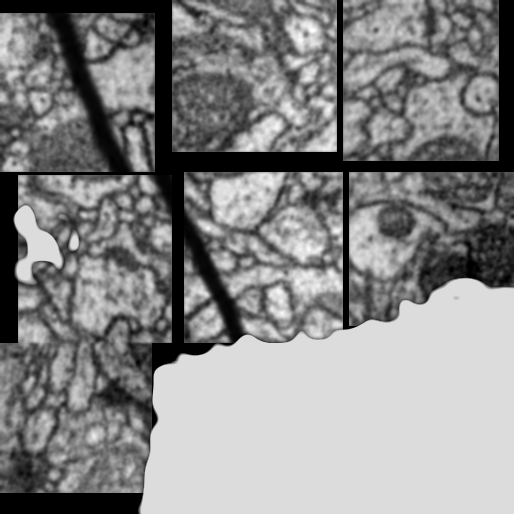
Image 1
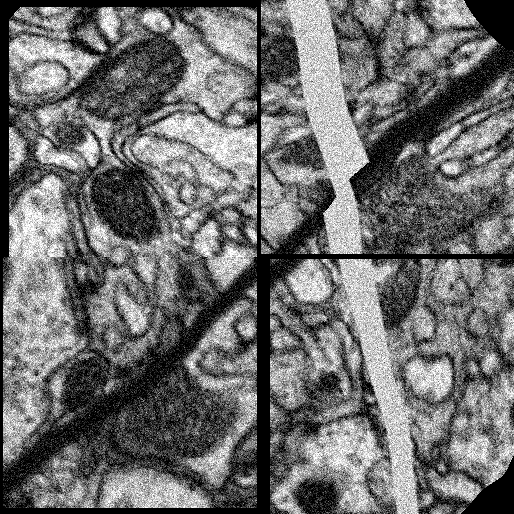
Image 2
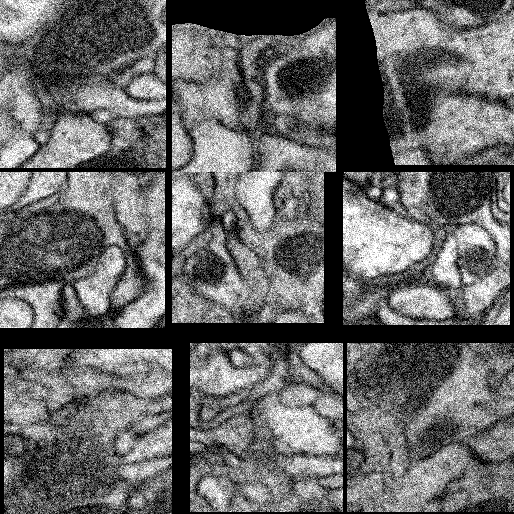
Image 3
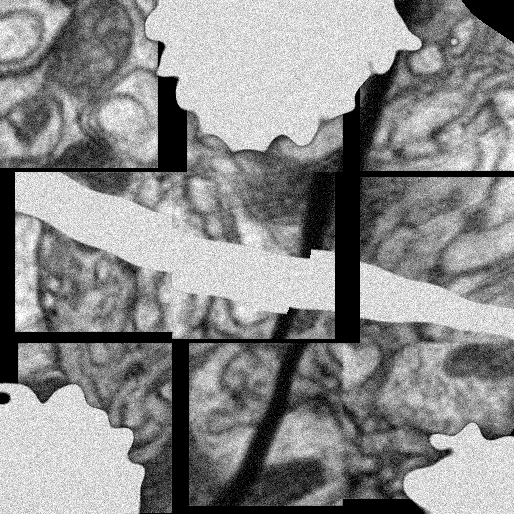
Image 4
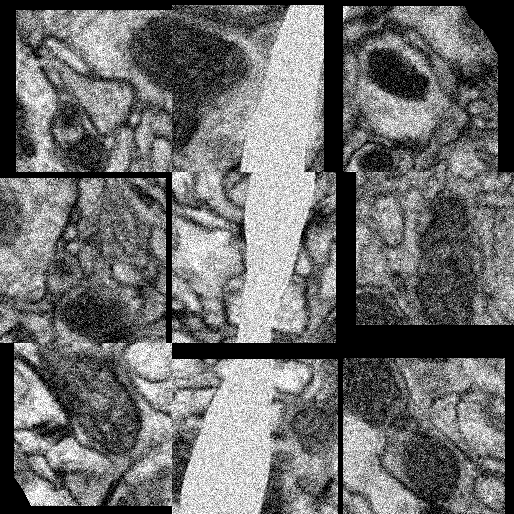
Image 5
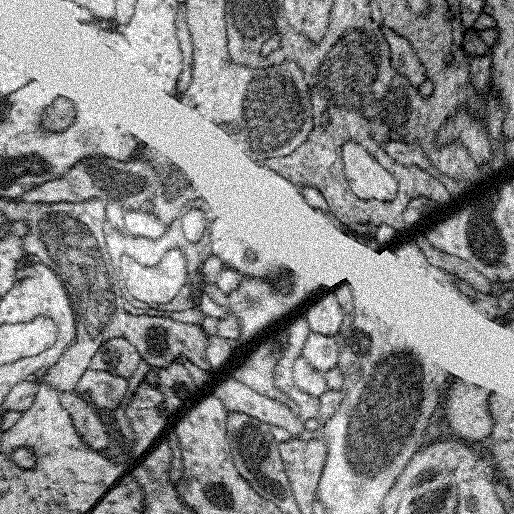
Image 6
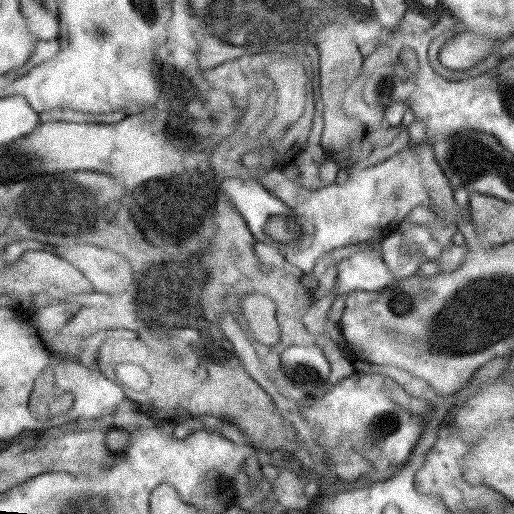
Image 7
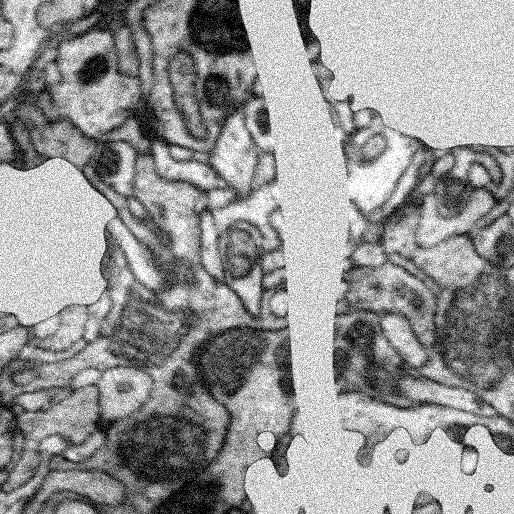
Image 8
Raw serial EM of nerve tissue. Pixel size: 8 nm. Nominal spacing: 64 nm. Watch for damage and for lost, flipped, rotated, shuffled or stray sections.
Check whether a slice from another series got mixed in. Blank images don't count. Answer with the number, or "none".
1

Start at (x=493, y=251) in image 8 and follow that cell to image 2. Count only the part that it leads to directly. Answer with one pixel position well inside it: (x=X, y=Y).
(x=71, y=131)

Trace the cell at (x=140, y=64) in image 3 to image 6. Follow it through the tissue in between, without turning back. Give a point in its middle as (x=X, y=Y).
(x=335, y=378)

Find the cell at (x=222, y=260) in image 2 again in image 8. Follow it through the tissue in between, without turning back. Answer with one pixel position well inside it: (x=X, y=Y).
(x=370, y=183)

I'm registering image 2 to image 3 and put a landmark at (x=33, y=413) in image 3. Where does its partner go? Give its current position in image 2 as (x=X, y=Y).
(x=442, y=263)

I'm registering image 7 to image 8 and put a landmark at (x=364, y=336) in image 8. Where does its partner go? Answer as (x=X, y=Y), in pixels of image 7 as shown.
(x=225, y=112)

